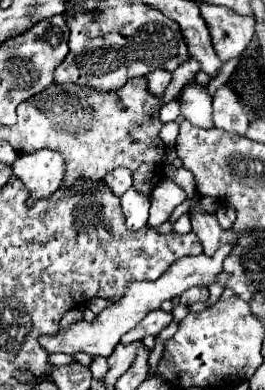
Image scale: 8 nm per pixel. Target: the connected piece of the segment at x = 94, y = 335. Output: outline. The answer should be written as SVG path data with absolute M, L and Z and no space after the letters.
M226 231L226 233L220 237L222 243L220 243L220 249L214 253L214 257L206 257L206 255L202 253L202 255L198 255L198 257L178 259L178 263L172 263L172 265L160 275L160 279L156 279L156 281L138 281L138 283L132 283L132 285L128 287L126 295L120 297L118 303L114 303L114 305L106 307L102 313L98 313L92 323L80 321L80 323L72 325L70 329L60 329L56 337L46 337L46 335L42 335L42 339L40 339L42 347L44 347L48 353L56 353L56 351L60 351L60 353L80 353L80 351L82 351L82 353L90 353L90 355L94 355L94 357L96 357L96 355L108 357L108 355L114 351L114 347L118 345L120 337L122 337L126 331L130 331L132 327L136 327L136 325L142 321L142 317L146 317L150 311L158 309L158 307L162 305L162 301L172 299L172 297L176 297L176 295L182 295L188 287L214 283L214 281L216 281L216 275L222 271L222 261L224 261L224 257L226 257L226 255L230 253L230 249L234 247L234 245L230 245L230 243L234 243L236 237L238 237L238 235L236 235L234 231Z

